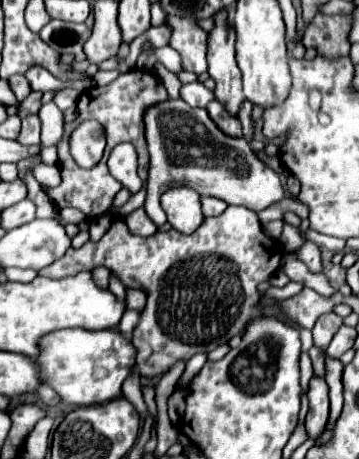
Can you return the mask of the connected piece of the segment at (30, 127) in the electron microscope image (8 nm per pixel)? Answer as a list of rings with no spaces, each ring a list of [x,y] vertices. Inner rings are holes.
[[[36,115],[22,119],[22,129],[20,129],[20,135],[18,135],[16,141],[24,147],[40,145],[40,123],[38,123]]]

